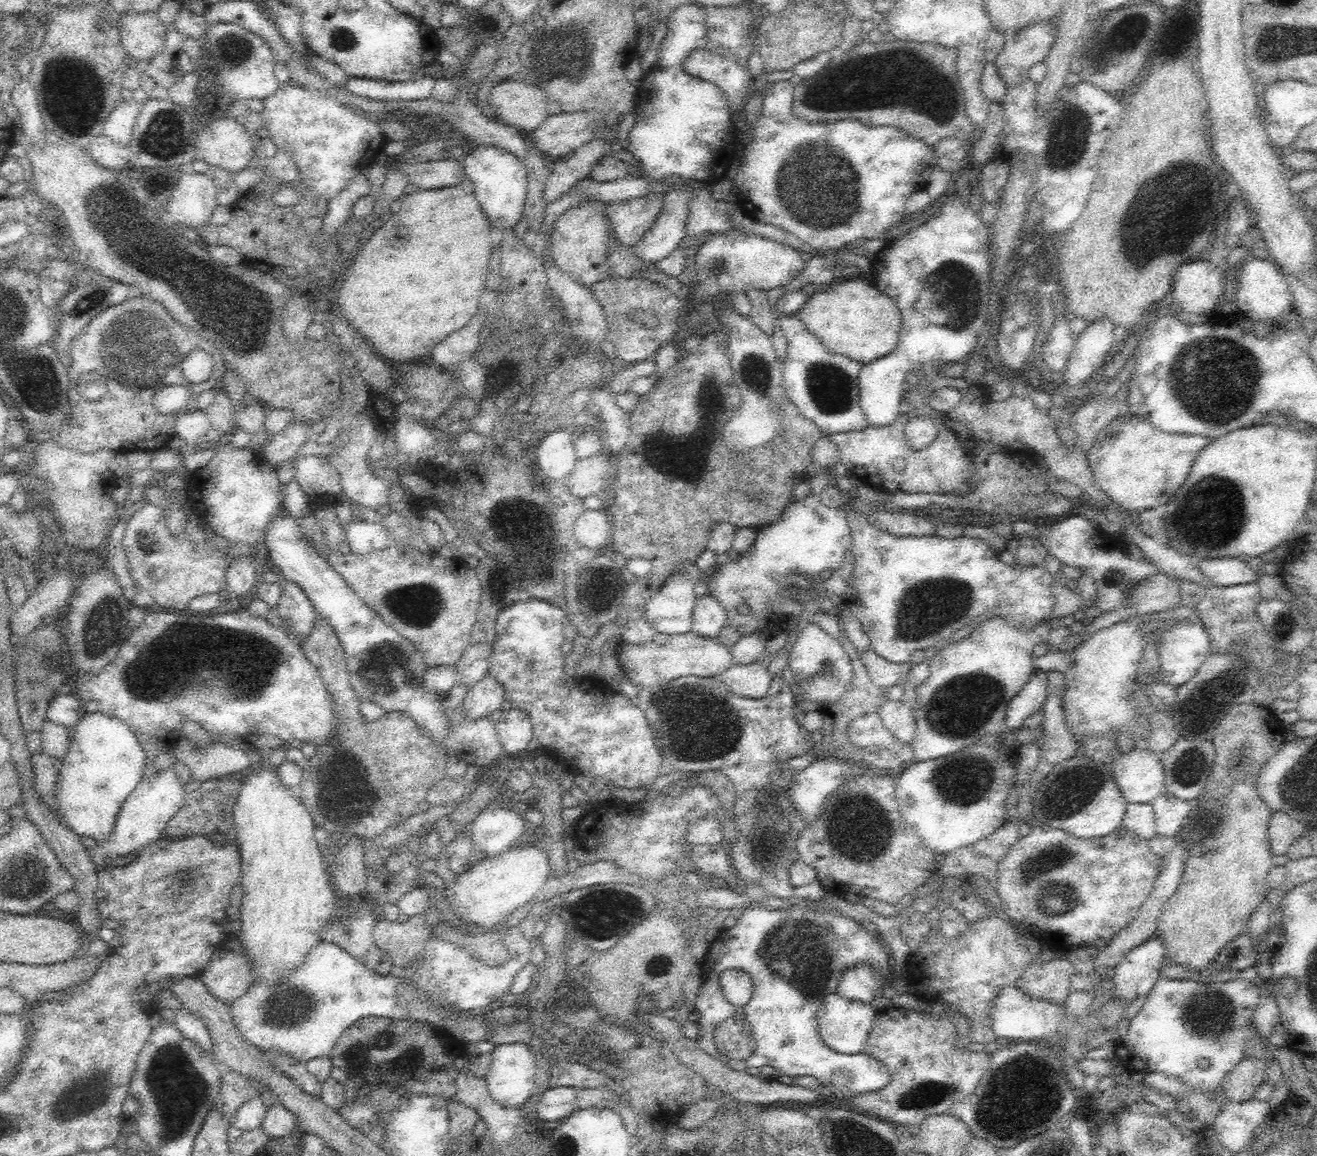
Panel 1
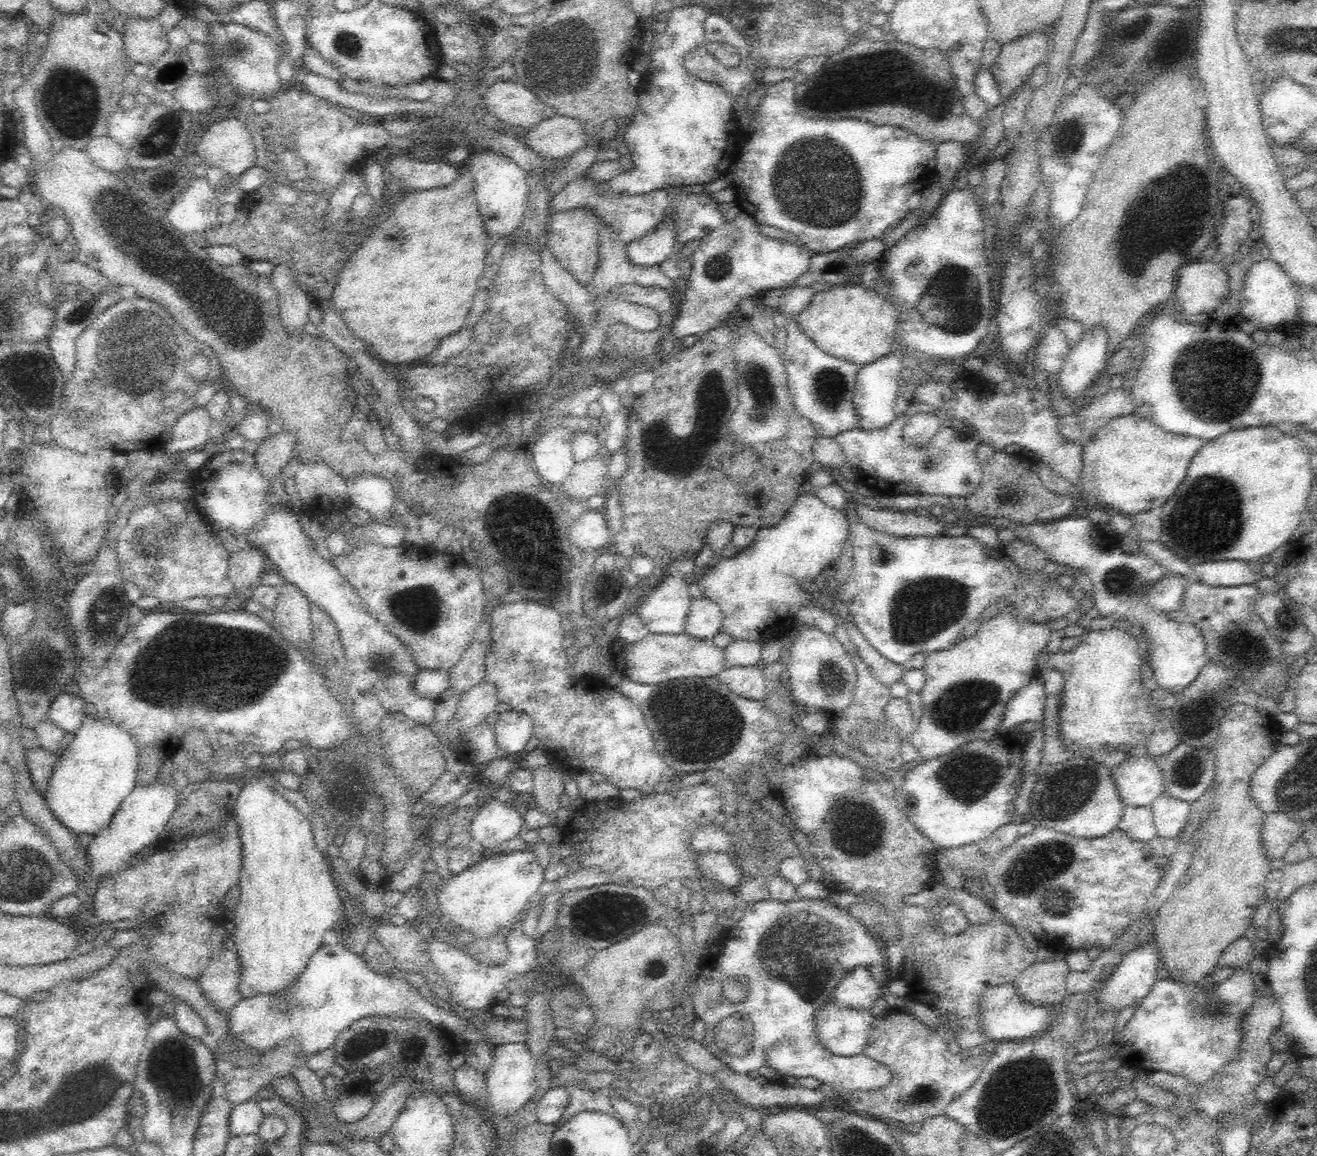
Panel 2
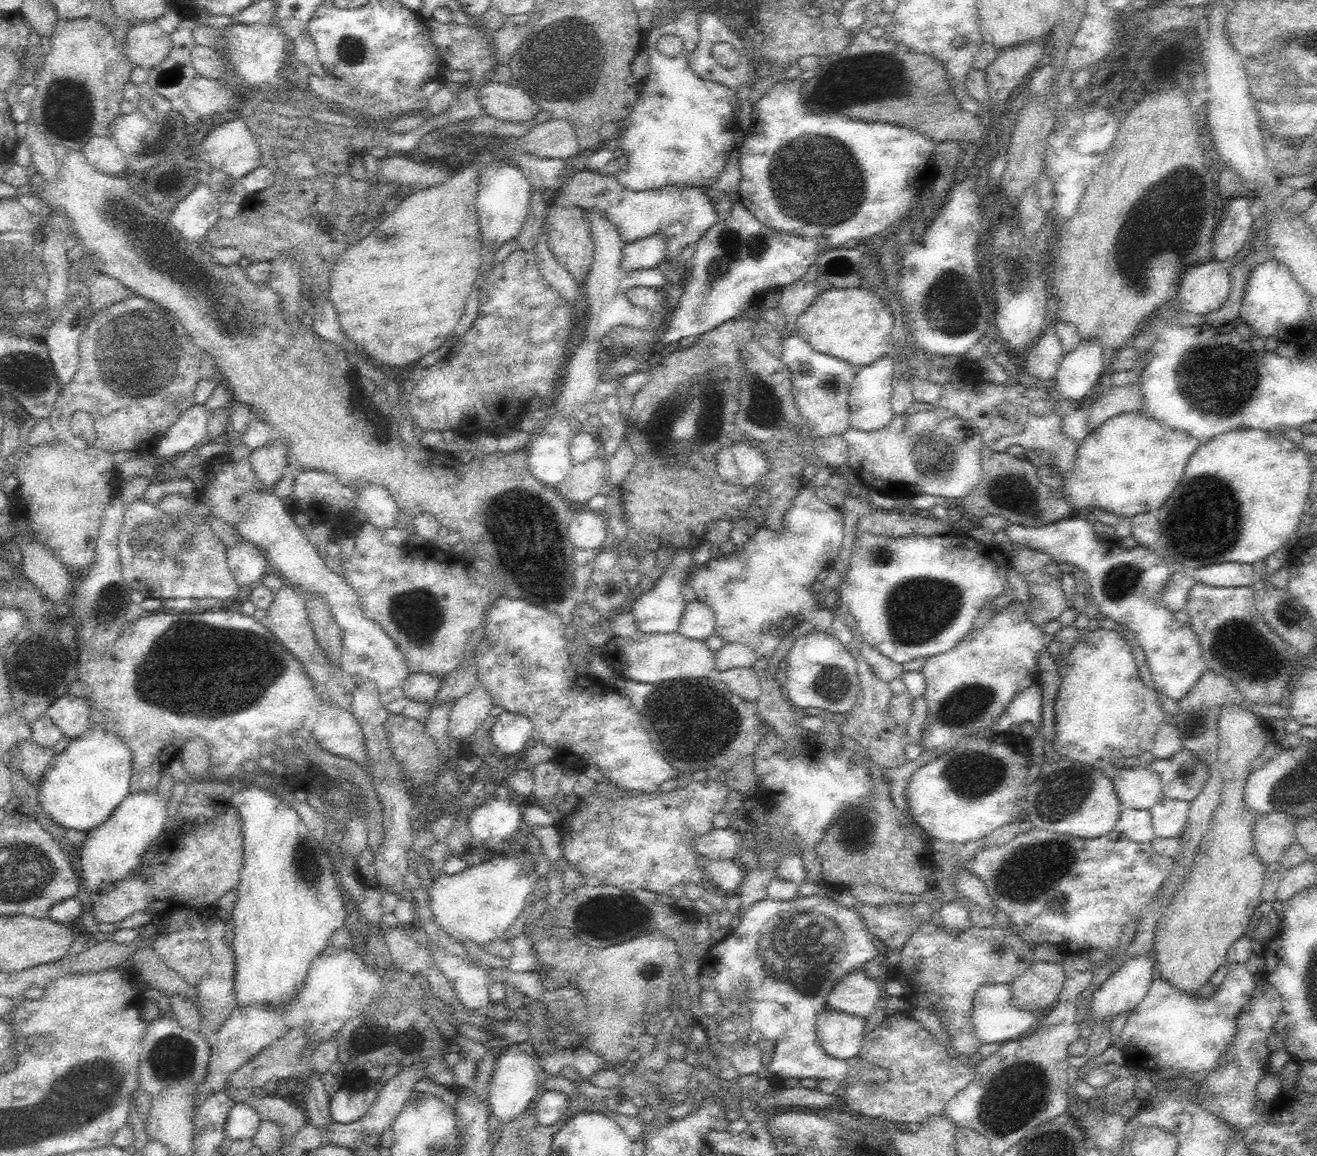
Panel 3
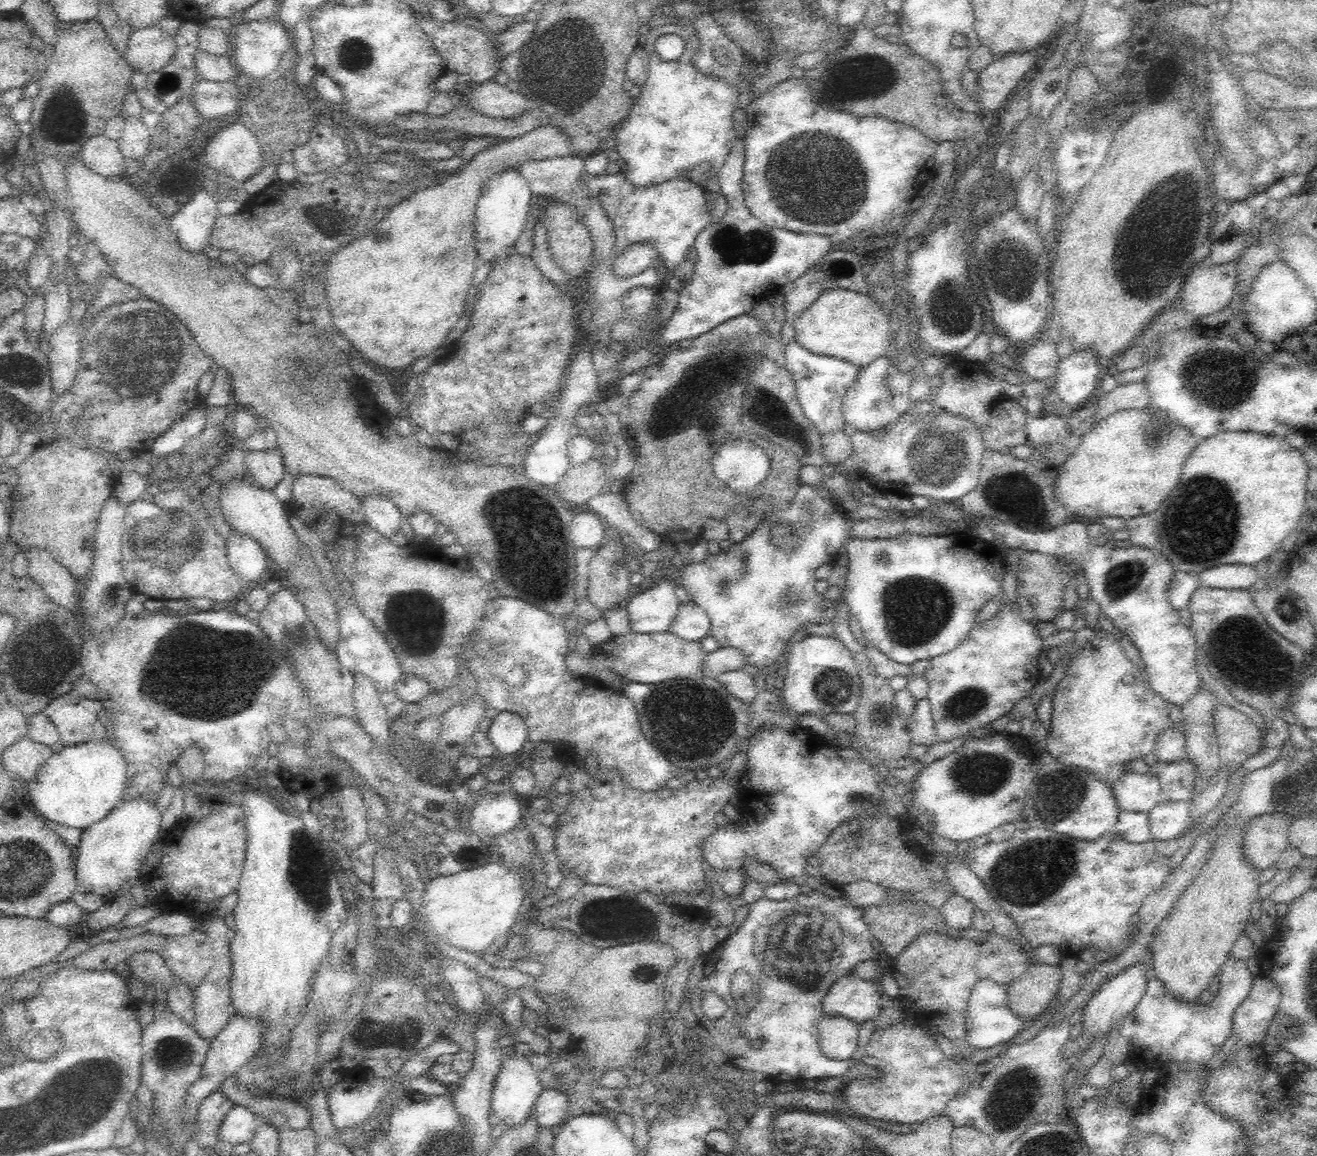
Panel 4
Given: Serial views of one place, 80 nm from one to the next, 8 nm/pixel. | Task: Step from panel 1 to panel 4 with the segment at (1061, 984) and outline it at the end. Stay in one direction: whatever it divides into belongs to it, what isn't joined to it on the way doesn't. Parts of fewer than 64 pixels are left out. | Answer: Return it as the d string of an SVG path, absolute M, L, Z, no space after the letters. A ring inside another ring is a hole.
M1030 964L1026 973L1007 985L1011 1011L1028 1020L1028 1024L1044 1017L1052 1010L1052 998L1058 996L1061 972L1059 966Z

